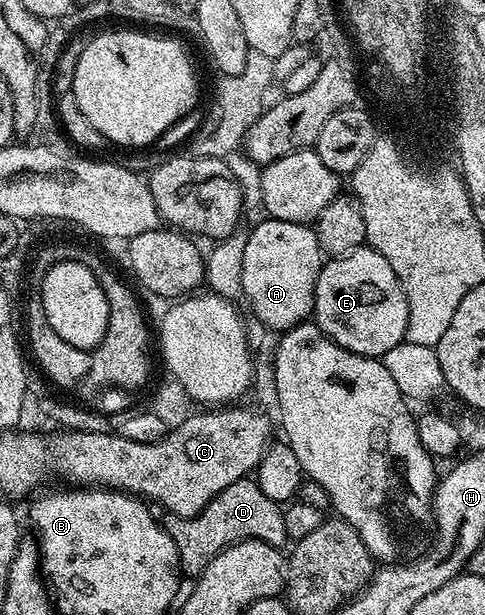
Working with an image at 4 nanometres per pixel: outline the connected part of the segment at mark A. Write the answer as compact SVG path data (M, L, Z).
M264 219L248 230L244 248L242 291L266 330L284 331L304 325L313 317L315 283L323 264L319 239L312 228L299 223Z

